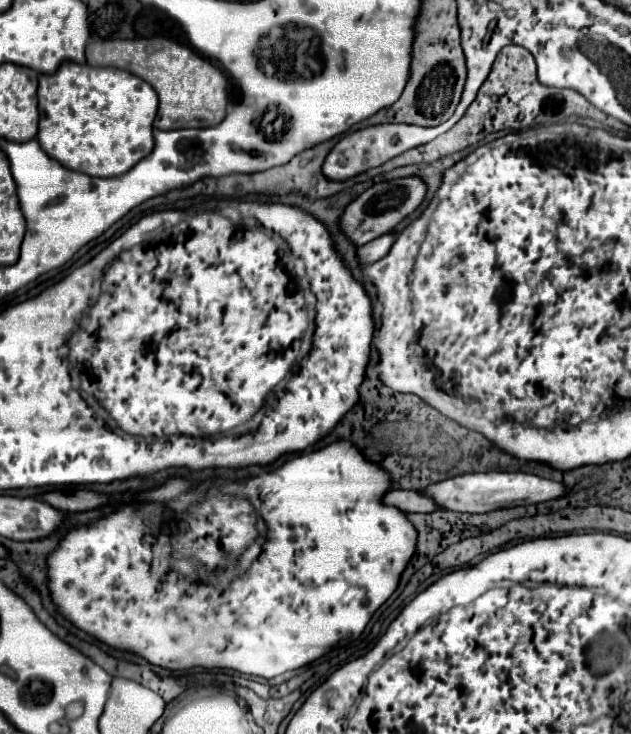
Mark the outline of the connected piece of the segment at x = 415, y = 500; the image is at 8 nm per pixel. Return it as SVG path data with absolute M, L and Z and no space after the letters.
M390 489L382 497L382 503L392 505L404 513L430 513L438 509L438 505L434 505L434 501L430 501L428 497L422 497L420 491L404 491L404 489Z

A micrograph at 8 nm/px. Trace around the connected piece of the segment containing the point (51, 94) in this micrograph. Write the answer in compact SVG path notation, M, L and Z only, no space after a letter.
M62 63L56 73L38 77L38 143L64 167L94 177L116 177L132 169L152 147L152 121L158 109L156 91L140 77L118 67Z

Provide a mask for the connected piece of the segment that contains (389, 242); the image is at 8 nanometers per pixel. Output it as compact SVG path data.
M384 233L382 237L378 237L378 239L374 239L374 241L366 243L366 245L362 245L362 247L358 249L360 261L362 261L364 265L376 263L378 259L382 259L382 257L390 251L390 247L394 245L394 241L396 241L396 235L394 235L394 233Z

